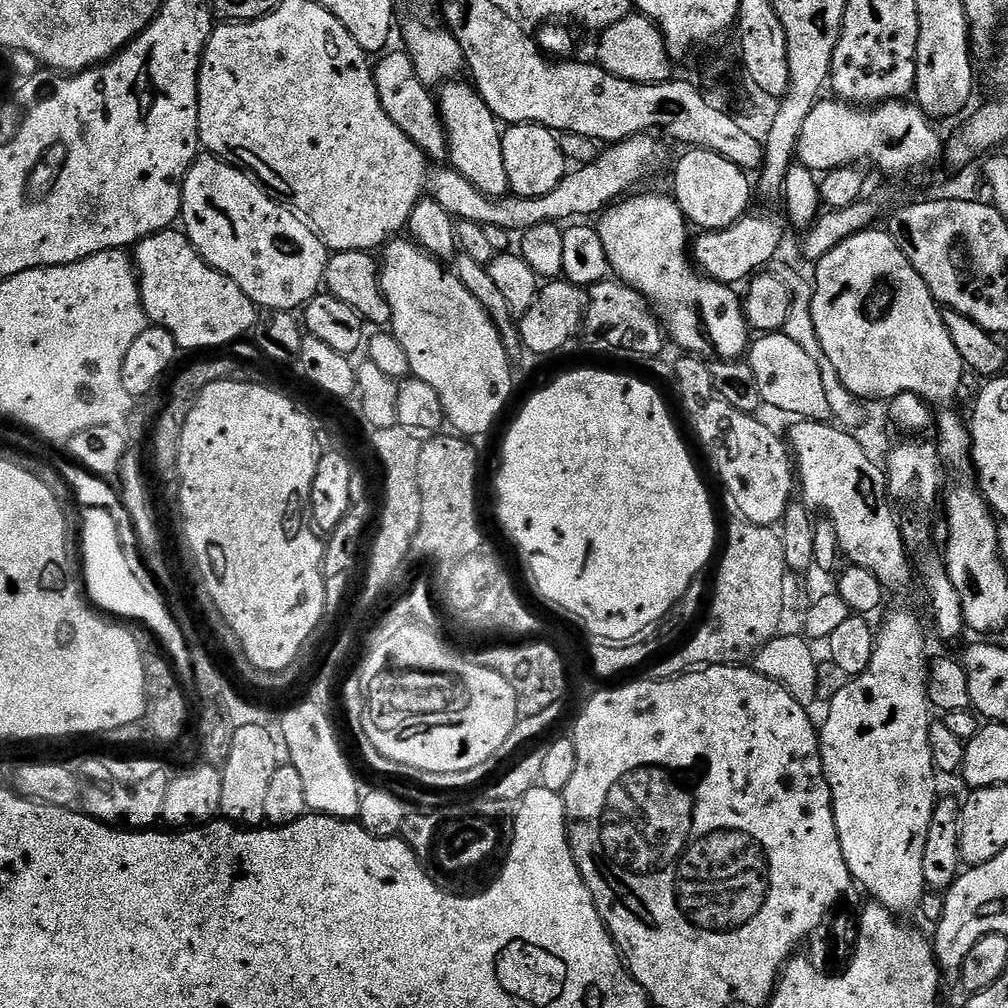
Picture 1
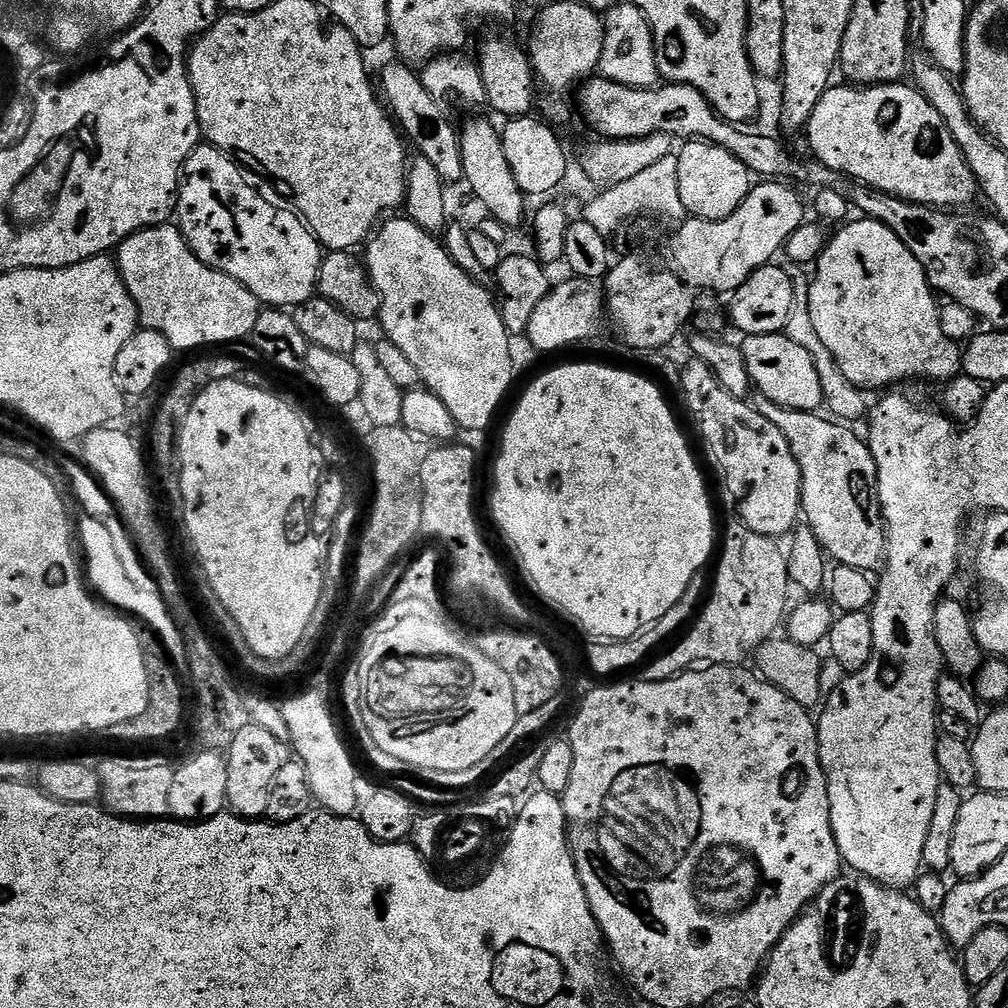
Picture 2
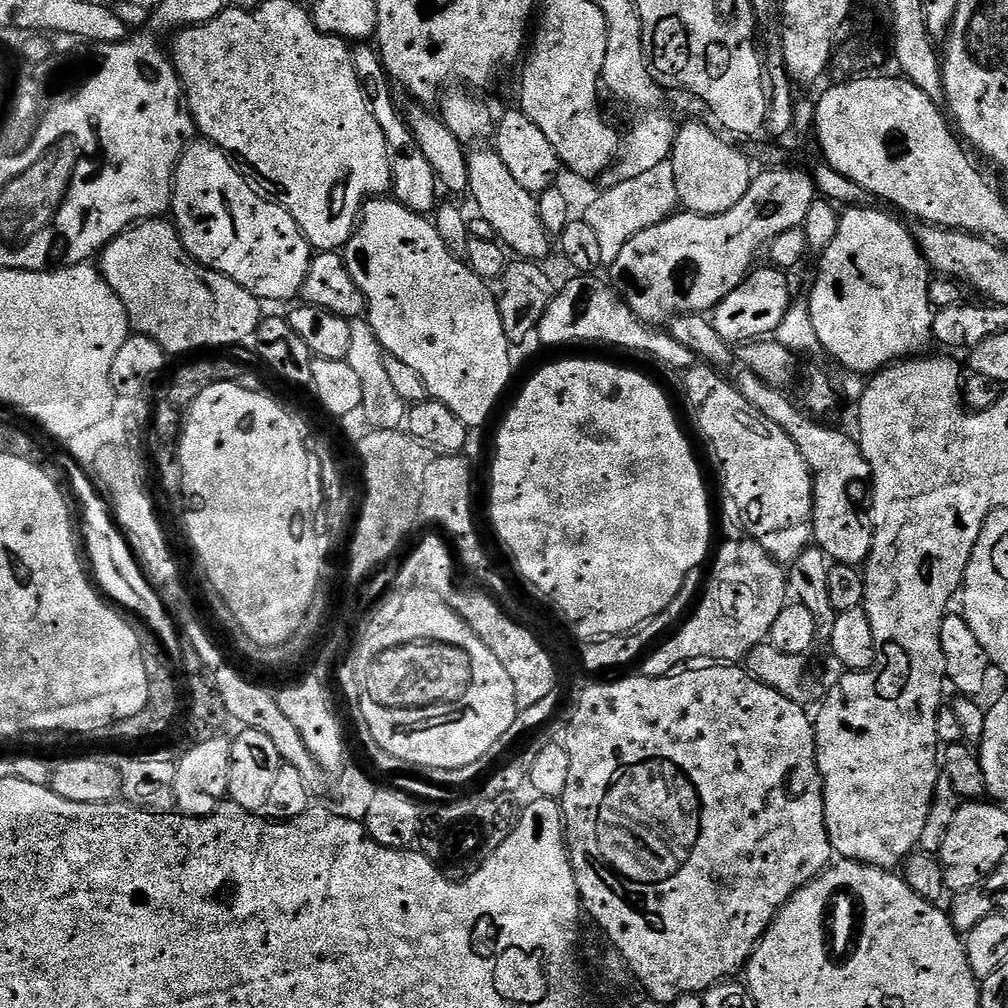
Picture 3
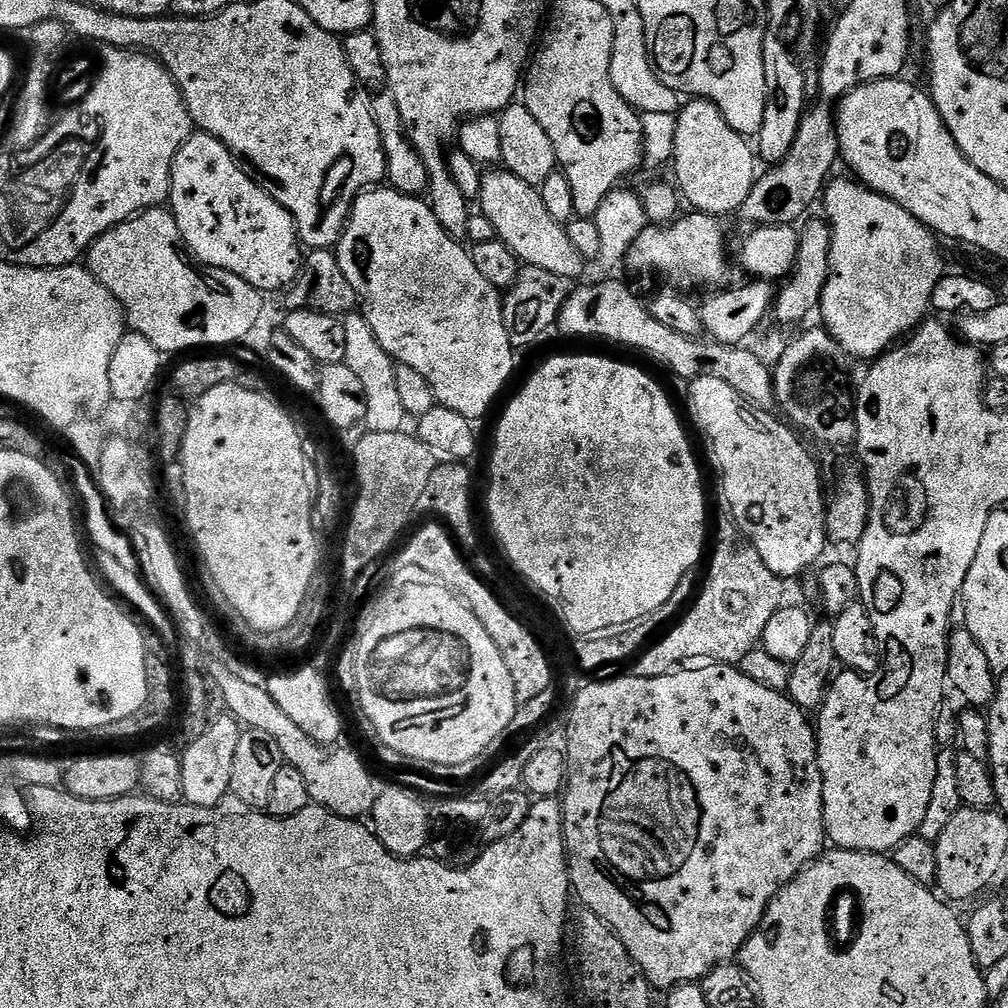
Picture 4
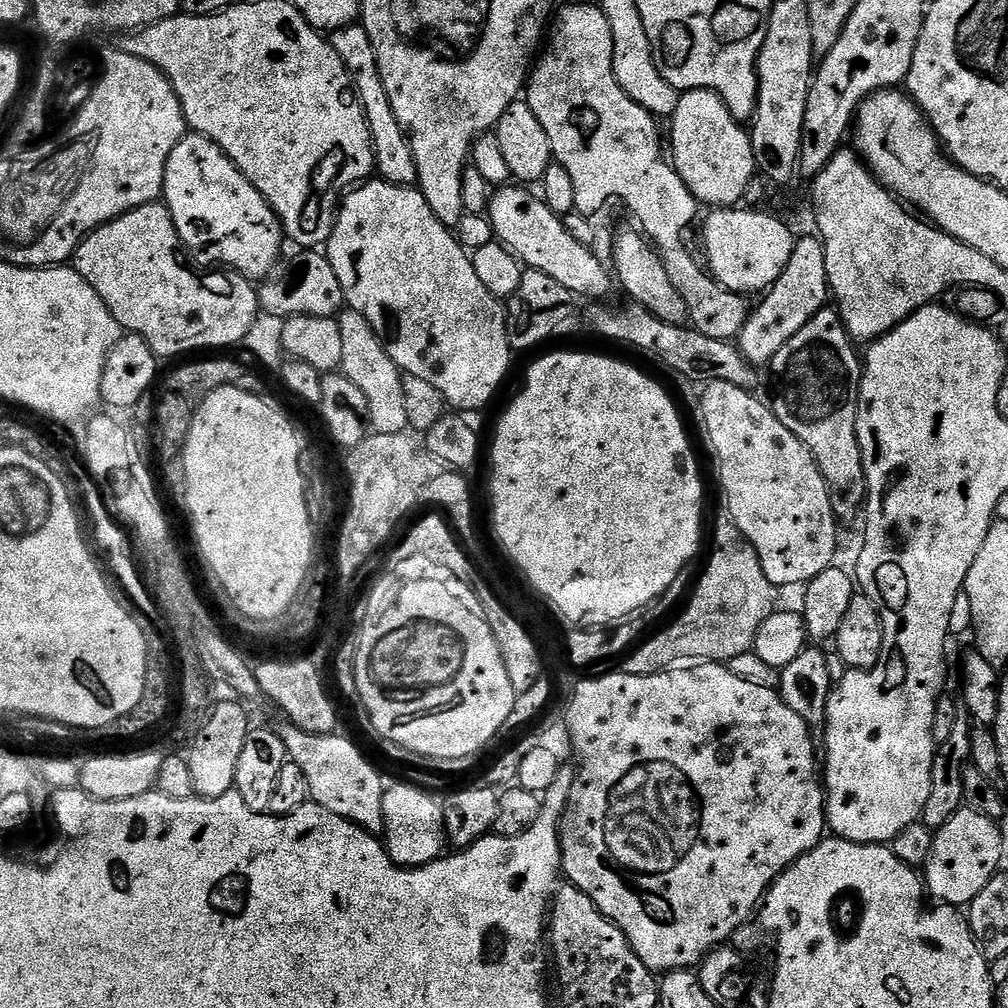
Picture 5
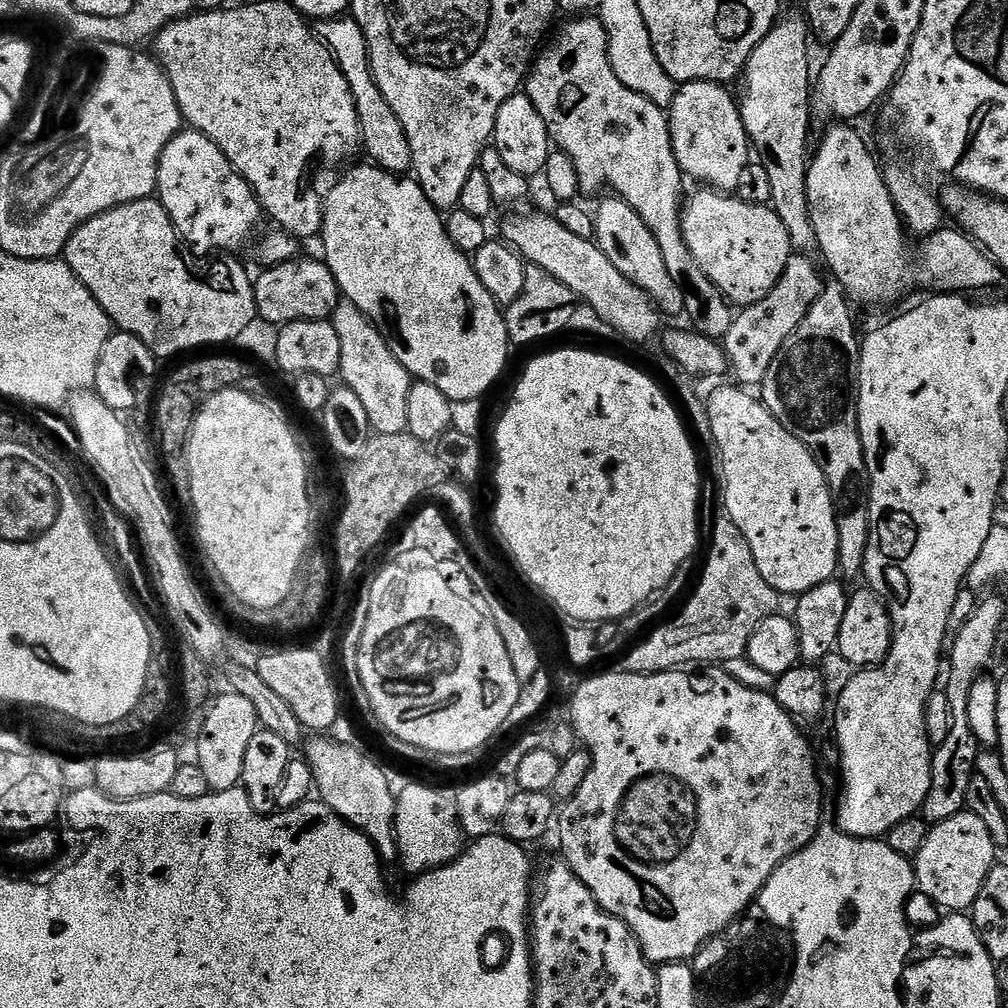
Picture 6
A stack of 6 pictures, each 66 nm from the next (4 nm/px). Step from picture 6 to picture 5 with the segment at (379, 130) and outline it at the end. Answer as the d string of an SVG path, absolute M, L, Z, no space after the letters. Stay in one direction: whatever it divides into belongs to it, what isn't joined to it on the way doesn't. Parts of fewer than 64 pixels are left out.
M359 23L349 24L347 28L337 28L335 32L331 33L330 43L346 66L351 87L368 119L372 135L372 149L376 155L375 171L378 173L379 179L403 188L415 185L414 154L410 150L410 142L404 136L398 118L394 118L394 110L390 110L390 98L386 98L386 90L382 86L382 80L378 74L376 55L374 54L374 46L370 42L370 34L366 34L366 30Z

